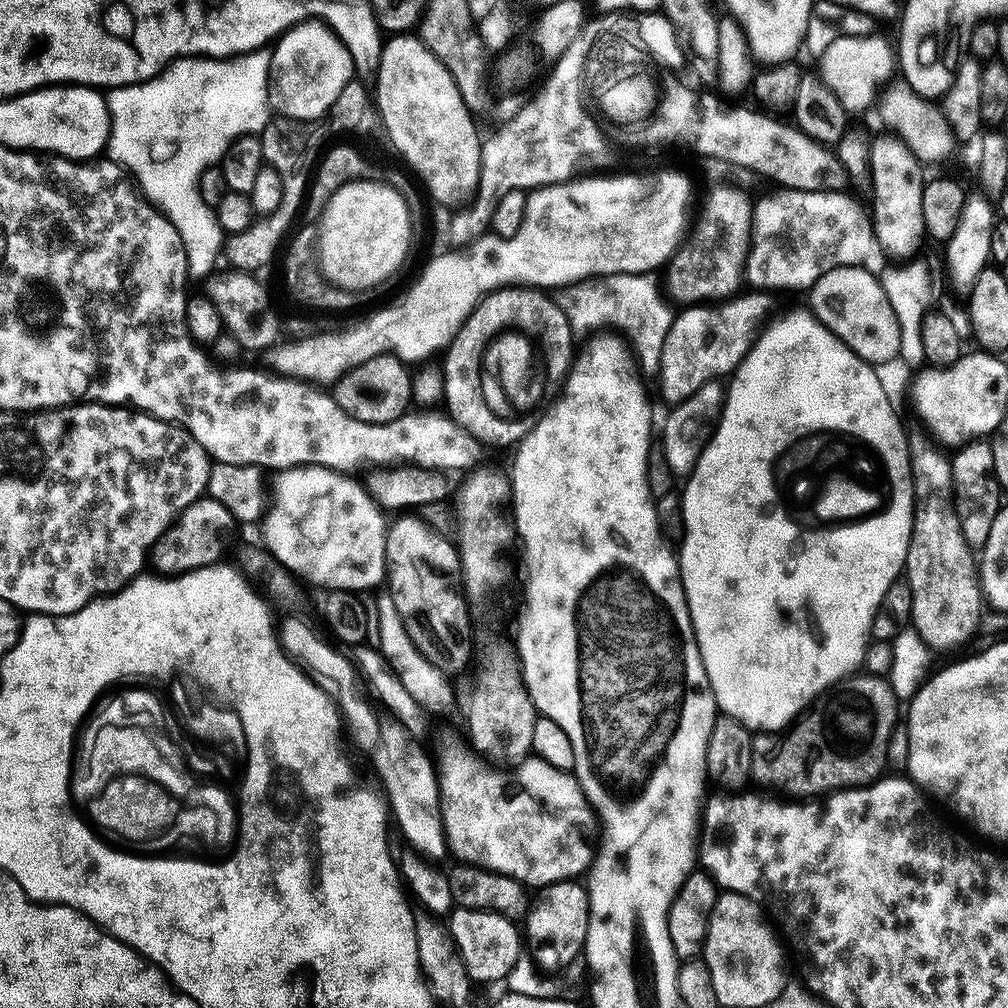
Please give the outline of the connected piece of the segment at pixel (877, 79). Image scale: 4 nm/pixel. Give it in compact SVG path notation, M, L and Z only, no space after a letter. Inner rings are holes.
M836 34L836 37L824 48L820 56L819 75L828 86L834 90L838 102L842 102L849 114L864 112L868 107L877 103L878 97L885 91L892 71L898 68L898 52L886 37L881 34L871 36L845 36Z

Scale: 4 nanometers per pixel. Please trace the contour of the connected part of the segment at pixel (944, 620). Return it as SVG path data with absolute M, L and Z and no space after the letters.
M919 431L907 433L916 505L912 511L912 533L902 576L912 599L911 627L928 643L929 648L940 653L966 643L975 634L976 627L980 624L982 591L978 583L978 564L974 559L973 549L969 548L966 538L962 538L962 526L958 522L956 495L952 489L951 459L940 453L941 445L927 431Z

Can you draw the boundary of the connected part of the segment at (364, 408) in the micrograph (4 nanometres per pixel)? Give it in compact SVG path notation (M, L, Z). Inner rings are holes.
M395 354L375 356L348 369L330 392L336 404L357 424L388 424L399 421L409 411L412 399L412 376L403 360Z

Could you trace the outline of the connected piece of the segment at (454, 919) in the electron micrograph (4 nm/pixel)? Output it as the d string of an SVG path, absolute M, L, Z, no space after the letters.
M482 908L451 909L447 917L446 927L452 933L452 940L456 943L462 962L468 971L468 979L473 982L481 980L485 986L497 980L503 980L510 974L512 967L522 955L522 932L516 929L511 919L497 912L485 912Z

